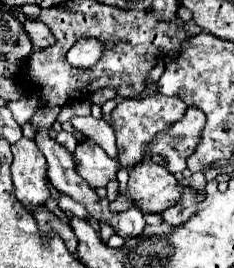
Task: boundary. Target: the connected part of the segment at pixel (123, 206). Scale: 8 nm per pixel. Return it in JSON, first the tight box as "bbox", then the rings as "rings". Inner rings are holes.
{"bbox":[110,157,182,213],"rings":[[[152,157],[142,159],[130,169],[130,179],[118,199],[110,203],[112,213],[138,207],[142,213],[162,213],[180,199],[182,187],[176,177]]]}

